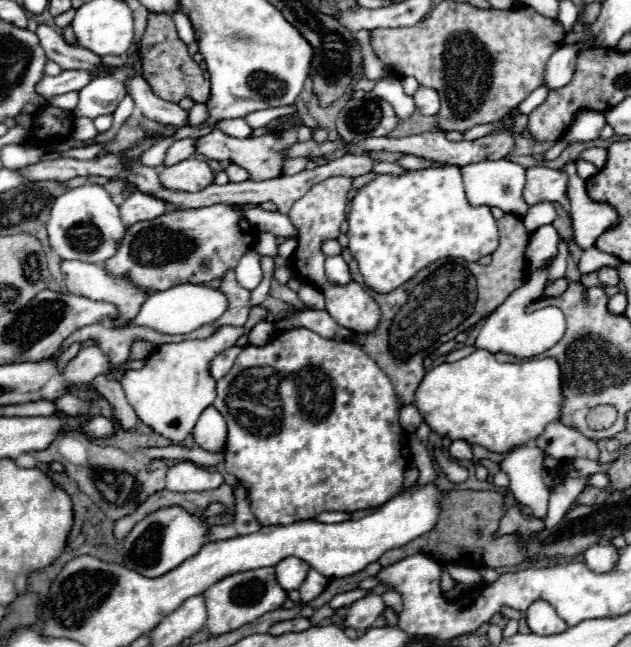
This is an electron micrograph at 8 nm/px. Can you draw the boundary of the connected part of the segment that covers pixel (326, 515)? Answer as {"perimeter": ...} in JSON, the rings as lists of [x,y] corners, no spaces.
{"perimeter":[[[322,512],[320,516],[316,516],[316,520],[320,520],[320,522],[346,522],[346,520],[350,520],[352,516],[348,514],[348,512]]]}

